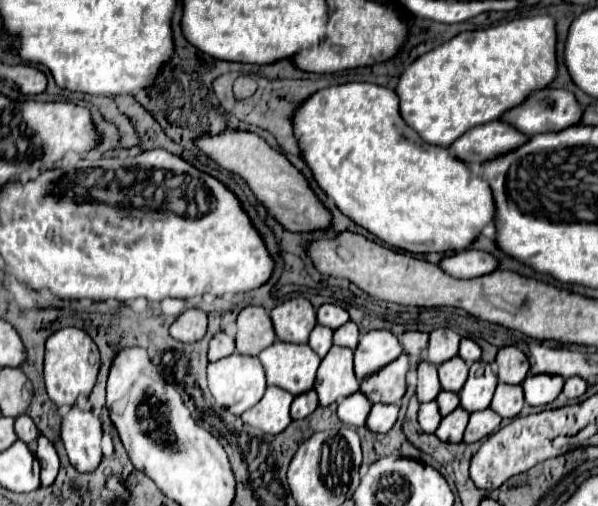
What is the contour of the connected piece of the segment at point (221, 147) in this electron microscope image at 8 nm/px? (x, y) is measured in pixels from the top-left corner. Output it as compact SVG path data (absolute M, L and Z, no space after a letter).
M224 129L218 135L196 137L194 147L200 149L204 155L208 155L212 161L216 161L222 169L242 177L250 187L250 191L254 193L254 197L264 205L268 215L276 219L284 229L306 233L328 227L330 213L316 199L306 179L288 163L288 159L278 149L272 149L256 133L240 131L240 129Z

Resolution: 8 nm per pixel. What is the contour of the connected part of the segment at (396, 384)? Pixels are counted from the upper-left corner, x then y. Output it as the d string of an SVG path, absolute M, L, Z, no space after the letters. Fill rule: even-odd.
M402 353L392 365L380 369L380 373L364 377L364 381L360 381L360 391L372 403L398 403L406 391L406 371L408 355Z

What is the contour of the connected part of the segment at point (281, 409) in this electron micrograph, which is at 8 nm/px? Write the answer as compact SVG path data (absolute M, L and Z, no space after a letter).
M268 387L264 397L248 411L242 413L242 421L250 427L258 427L264 433L276 435L288 427L290 419L290 403L294 395L280 387Z

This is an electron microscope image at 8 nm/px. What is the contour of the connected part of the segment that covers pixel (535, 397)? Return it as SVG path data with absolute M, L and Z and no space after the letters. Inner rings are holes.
M548 373L528 375L526 381L522 383L524 399L528 405L534 405L534 407L548 405L550 401L556 399L562 385L564 385L564 377L560 375L548 375Z

